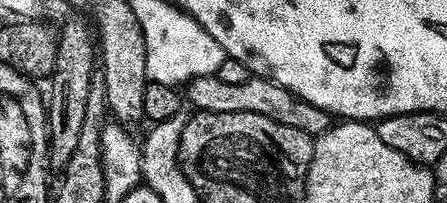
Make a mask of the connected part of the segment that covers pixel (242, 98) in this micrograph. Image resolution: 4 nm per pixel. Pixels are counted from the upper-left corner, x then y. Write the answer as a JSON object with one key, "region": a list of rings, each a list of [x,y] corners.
{"region":[[[215,75],[212,77],[196,77],[188,82],[187,101],[197,111],[247,111],[255,115],[263,115],[267,119],[275,119],[275,123],[283,123],[287,127],[295,127],[310,135],[325,133],[331,128],[330,114],[324,109],[317,109],[309,101],[297,94],[287,91],[278,81],[270,81],[268,77],[251,75],[247,83],[223,83]]]}

